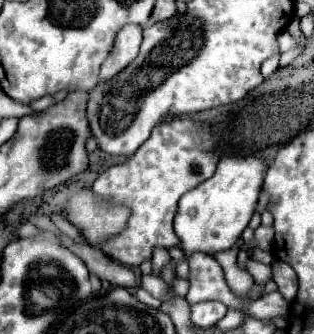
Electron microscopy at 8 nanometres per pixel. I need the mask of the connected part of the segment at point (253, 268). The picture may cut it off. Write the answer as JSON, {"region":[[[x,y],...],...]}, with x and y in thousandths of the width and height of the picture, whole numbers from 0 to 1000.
{"region":[[[793,772],[783,805],[818,850],[844,853],[866,835],[863,796],[812,781],[803,772]]]}

